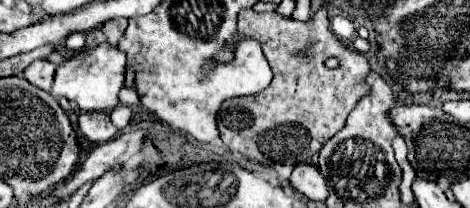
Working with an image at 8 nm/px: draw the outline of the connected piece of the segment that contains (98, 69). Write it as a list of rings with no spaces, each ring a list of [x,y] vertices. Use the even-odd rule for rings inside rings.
[[[102,43],[58,65],[50,93],[74,101],[80,111],[112,111],[118,105],[118,93],[124,87],[124,71],[126,71],[124,51],[108,43]]]

